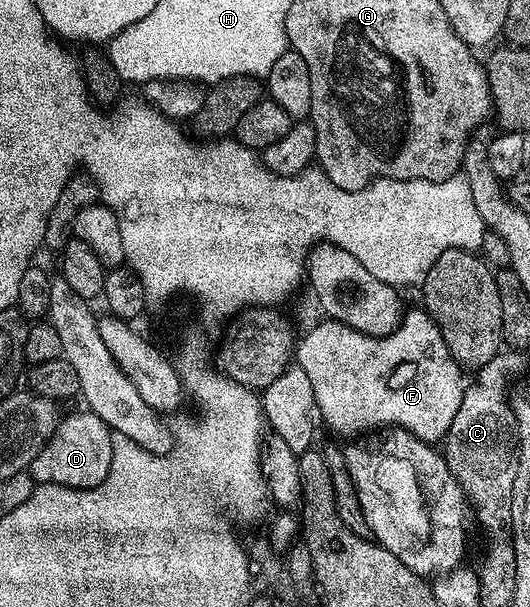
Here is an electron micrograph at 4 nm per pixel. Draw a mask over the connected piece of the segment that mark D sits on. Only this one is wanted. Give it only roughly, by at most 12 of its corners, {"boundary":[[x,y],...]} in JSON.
{"boundary":[[87,410],[57,423],[32,460],[37,485],[96,488],[113,429]]}

